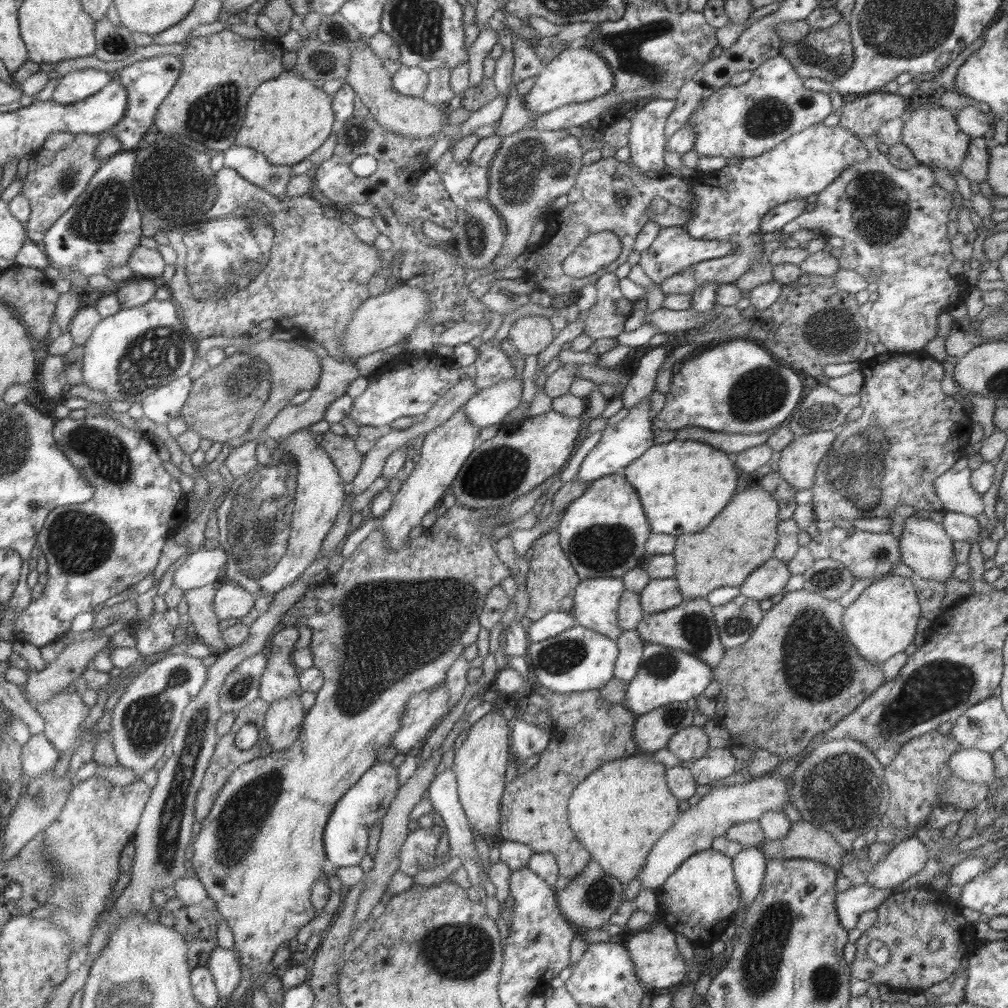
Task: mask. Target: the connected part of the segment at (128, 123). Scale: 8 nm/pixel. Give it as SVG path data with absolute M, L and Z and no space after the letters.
M158 55L135 61L114 72L113 77L118 79L118 83L126 92L125 114L106 133L113 134L119 141L121 151L130 151L142 145L145 133L149 131L149 126L154 123L158 106L169 94L177 76L179 76L180 66L178 55Z

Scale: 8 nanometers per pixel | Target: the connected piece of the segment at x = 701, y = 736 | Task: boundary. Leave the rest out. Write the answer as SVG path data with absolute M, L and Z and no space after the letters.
M691 725L678 730L666 744L667 750L675 757L686 761L701 758L708 749L707 735L702 727Z

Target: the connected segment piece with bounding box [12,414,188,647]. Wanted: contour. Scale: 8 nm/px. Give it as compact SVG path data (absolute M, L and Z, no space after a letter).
M87 414L85 417L77 420L69 416L55 420L52 428L52 437L56 442L56 447L63 452L63 455L71 462L71 465L77 468L77 471L81 473L81 476L85 478L86 481L91 483L91 486L94 488L94 493L91 498L81 504L59 505L52 508L48 512L41 530L37 533L36 545L45 558L48 579L43 586L43 592L39 598L34 602L31 601L23 611L19 611L16 614L15 620L12 622L17 640L25 640L25 642L29 642L36 647L45 646L45 644L56 640L58 635L67 633L70 622L76 614L91 611L96 605L119 594L124 589L128 589L129 586L137 584L139 580L153 573L152 570L159 560L165 540L178 531L180 524L184 522L185 516L187 515L187 494L181 491L181 486L179 486L177 479L174 479L165 472L162 461L159 459L159 456L157 456L157 445L155 445L145 433L141 433L139 430L133 431L133 429L127 429L123 427L117 419L111 419L111 417L101 415L91 416Z

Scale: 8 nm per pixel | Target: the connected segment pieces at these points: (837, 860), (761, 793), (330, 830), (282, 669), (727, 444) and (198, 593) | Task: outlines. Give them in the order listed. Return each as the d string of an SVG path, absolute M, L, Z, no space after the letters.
M802 819L791 823L785 838L764 840L760 848L766 859L801 858L821 862L833 870L841 868L842 849L823 830L819 830Z
M766 776L756 779L746 778L742 783L721 786L717 787L717 789L714 788L708 794L701 797L697 804L689 805L687 810L677 815L673 825L655 842L654 846L651 846L651 852L648 854L647 860L645 860L643 868L639 870L639 874L636 876L637 880L639 880L640 889L654 892L665 883L665 880L667 880L675 869L691 856L691 854L710 849L711 842L713 842L715 838L724 836L731 826L741 822L757 821L761 818L761 814L771 812L771 810L783 812L783 806L791 804L791 800L787 797L789 783L791 782L788 780L788 776Z
M373 763L334 805L322 838L325 858L334 867L358 866L361 858L366 855L369 826L385 816L398 790L396 769L391 763Z
M283 628L272 633L264 652L266 665L258 686L258 698L265 702L275 702L286 696L301 694L295 665L290 659L290 650L298 639L296 628Z
M687 426L675 430L675 439L694 440L708 444L713 449L721 450L727 455L730 453L741 453L743 450L759 446L776 431L775 428L758 433L726 433L700 429L695 426Z
M215 581L182 592L182 599L187 603L188 624L193 626L195 637L217 654L228 650L217 627L219 620L212 606L218 587Z

